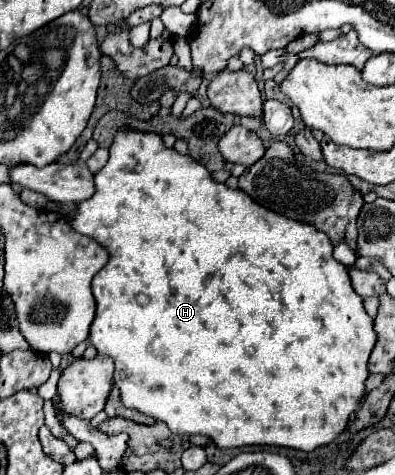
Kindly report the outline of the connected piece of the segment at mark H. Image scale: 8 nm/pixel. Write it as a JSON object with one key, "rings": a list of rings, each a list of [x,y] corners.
{"rings":[[[133,128],[117,130],[109,148],[109,160],[95,174],[95,194],[77,204],[69,214],[69,224],[75,232],[95,238],[95,242],[109,252],[107,264],[93,278],[97,312],[89,340],[101,356],[113,358],[121,404],[165,422],[173,434],[211,436],[219,448],[269,444],[311,452],[317,446],[329,444],[347,426],[349,414],[359,408],[365,394],[365,380],[369,376],[367,360],[375,346],[375,330],[371,316],[363,308],[363,300],[355,296],[355,290],[351,288],[347,268],[331,256],[333,246],[327,240],[327,234],[319,232],[311,224],[303,224],[263,208],[245,196],[243,190],[233,190],[215,182],[203,164],[193,160],[189,154],[179,154],[175,148],[167,148],[159,134],[139,132]]]}

